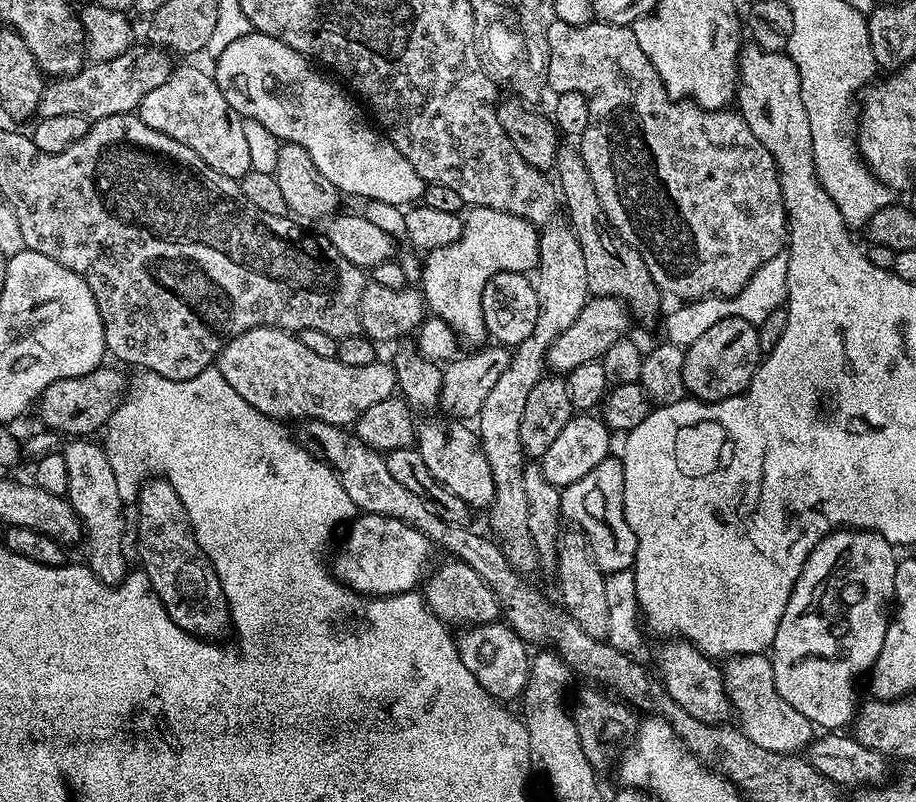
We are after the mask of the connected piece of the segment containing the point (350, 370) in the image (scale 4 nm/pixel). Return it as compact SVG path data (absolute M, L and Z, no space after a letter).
M283 328L246 330L238 338L231 340L218 357L222 378L226 378L226 382L230 382L230 386L234 386L234 390L238 390L238 394L242 394L242 398L246 398L250 406L254 406L254 410L266 414L271 420L321 420L341 426L351 425L363 412L370 410L370 406L393 399L397 391L395 377L382 364L377 362L370 366L346 366L346 362L337 360L336 357L314 354L302 344L299 335Z

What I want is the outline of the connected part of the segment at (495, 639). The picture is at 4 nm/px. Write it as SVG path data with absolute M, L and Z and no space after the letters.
M497 622L494 624L474 624L463 629L464 632L456 640L456 649L460 652L462 662L466 662L466 670L474 674L476 681L487 690L491 696L495 696L501 702L509 702L521 695L526 683L526 673L530 667L529 653L524 653L526 649L525 641L521 640L520 635L513 628L508 627L507 623Z

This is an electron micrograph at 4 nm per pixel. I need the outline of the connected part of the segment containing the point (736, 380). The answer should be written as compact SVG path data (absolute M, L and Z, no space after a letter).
M722 318L722 322L714 322L714 326L710 326L710 330L706 330L706 334L702 334L702 338L698 338L698 342L691 344L685 351L682 366L685 393L689 397L705 400L708 404L731 396L740 396L747 392L761 359L762 349L757 325L746 322L742 318Z

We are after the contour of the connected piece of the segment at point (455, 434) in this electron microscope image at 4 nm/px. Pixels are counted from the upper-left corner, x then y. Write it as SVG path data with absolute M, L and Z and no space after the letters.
M432 416L425 424L421 423L414 441L415 447L422 462L426 462L426 470L430 470L438 483L450 490L450 494L462 498L469 509L487 509L494 498L494 474L490 474L490 462L486 462L486 454L479 446L477 433L473 429L471 432L463 419L448 419L444 421Z

